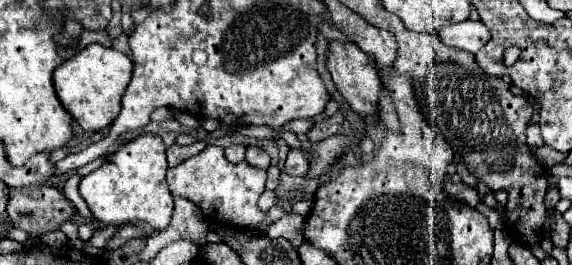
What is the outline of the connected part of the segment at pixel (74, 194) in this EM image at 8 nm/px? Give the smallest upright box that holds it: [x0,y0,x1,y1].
[64,174,93,225]

